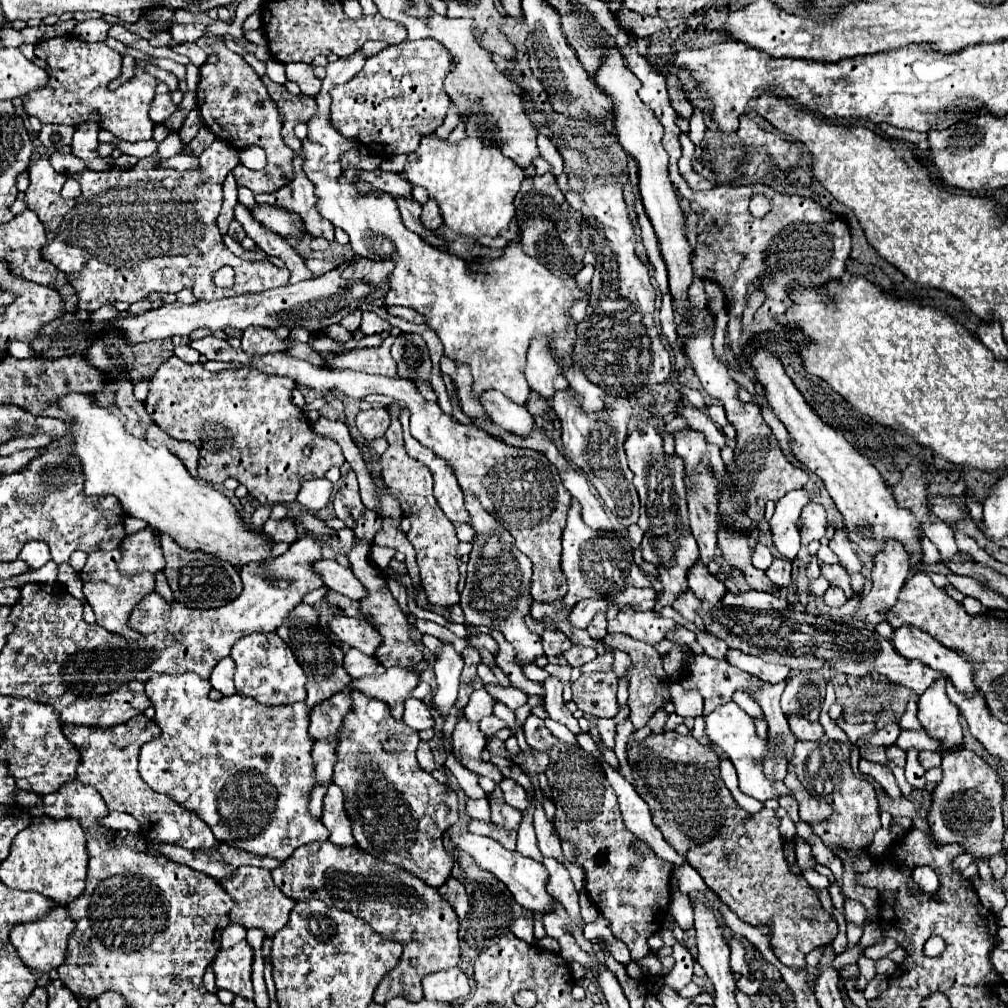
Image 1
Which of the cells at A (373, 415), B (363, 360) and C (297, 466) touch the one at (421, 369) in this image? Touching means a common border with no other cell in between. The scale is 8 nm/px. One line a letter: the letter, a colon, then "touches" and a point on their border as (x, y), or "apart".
A: apart
B: touches (393, 358)
C: apart

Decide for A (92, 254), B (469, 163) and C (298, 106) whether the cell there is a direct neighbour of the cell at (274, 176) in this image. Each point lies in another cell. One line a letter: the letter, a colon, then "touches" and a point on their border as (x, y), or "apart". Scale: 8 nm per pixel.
A: touches (227, 143)
B: apart
C: touches (285, 142)

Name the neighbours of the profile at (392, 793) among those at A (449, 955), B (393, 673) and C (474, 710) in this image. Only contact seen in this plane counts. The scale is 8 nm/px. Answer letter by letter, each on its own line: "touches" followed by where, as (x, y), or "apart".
A: touches (408, 872)
B: touches (378, 698)
C: apart

